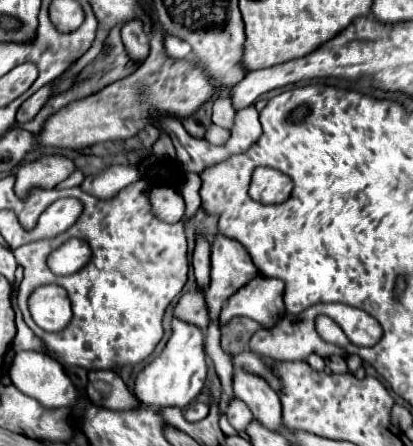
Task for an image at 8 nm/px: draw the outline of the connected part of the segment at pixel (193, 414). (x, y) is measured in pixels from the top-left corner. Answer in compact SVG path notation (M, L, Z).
M195 401L195 403L191 403L187 409L185 409L185 419L187 421L201 421L203 417L207 417L207 413L209 413L209 407L205 405L205 403L199 403L199 401Z

